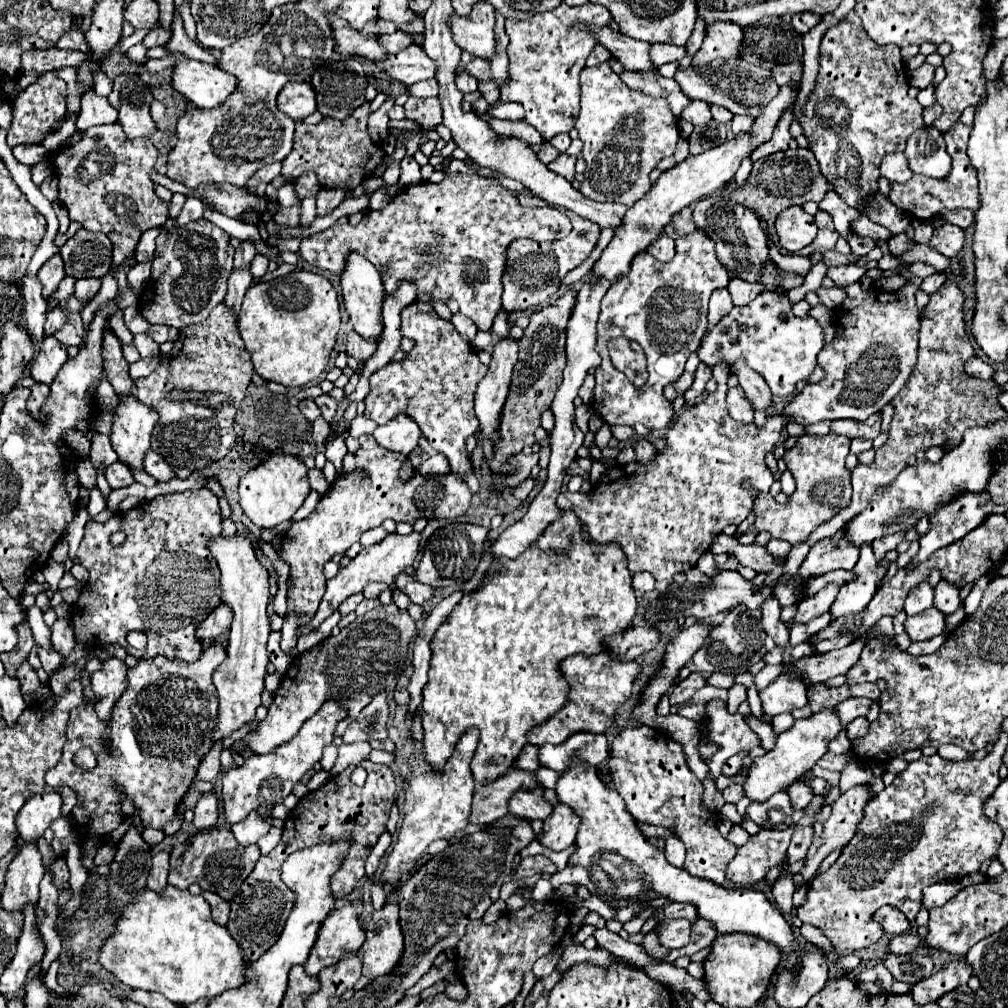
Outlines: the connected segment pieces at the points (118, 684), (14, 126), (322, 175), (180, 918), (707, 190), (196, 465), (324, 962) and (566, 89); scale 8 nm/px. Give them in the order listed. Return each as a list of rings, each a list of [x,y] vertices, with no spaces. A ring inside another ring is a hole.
[[[117,658],[105,660],[103,668],[91,674],[91,688],[95,692],[97,716],[109,720],[119,696],[127,688],[127,664]]]
[[[57,70],[45,72],[31,86],[27,86],[15,98],[13,106],[13,122],[7,132],[7,144],[11,148],[17,144],[41,144],[49,134],[53,134],[53,126],[65,118],[67,112],[67,84],[57,76]]]
[[[371,102],[361,104],[353,112],[353,116],[347,120],[325,118],[323,122],[319,122],[315,126],[299,122],[297,130],[295,130],[295,148],[283,160],[281,174],[299,178],[307,172],[315,172],[321,186],[327,186],[327,188],[337,186],[345,192],[351,192],[355,186],[359,186],[383,162],[383,156],[385,156],[383,146],[373,144],[373,140],[367,132],[367,118],[371,114],[369,104]]]
[[[167,886],[161,894],[151,890],[141,892],[119,918],[117,932],[101,948],[99,962],[123,984],[147,992],[159,992],[181,1006],[189,1006],[201,998],[213,1000],[225,990],[247,984],[245,972],[249,968],[249,960],[245,958],[237,940],[229,934],[225,926],[213,922],[211,908],[203,900],[203,896],[193,896],[189,894],[189,890],[179,890],[175,886]]]
[[[781,86],[781,92],[763,108],[761,116],[757,116],[755,128],[751,130],[749,136],[735,136],[733,140],[709,148],[707,152],[699,154],[699,156],[689,156],[687,160],[683,160],[681,164],[677,164],[675,168],[667,170],[661,174],[661,178],[653,184],[653,188],[647,192],[647,196],[643,196],[635,206],[631,206],[623,218],[623,224],[615,230],[613,240],[607,244],[607,248],[601,252],[599,260],[593,264],[593,274],[597,278],[605,278],[609,282],[617,282],[621,276],[627,276],[631,270],[631,262],[637,254],[645,252],[647,246],[659,238],[659,234],[663,234],[665,226],[673,220],[675,214],[679,214],[683,208],[691,206],[693,202],[699,202],[701,198],[711,196],[713,192],[717,192],[719,188],[723,188],[725,184],[729,184],[741,164],[741,160],[745,156],[749,156],[759,144],[763,144],[765,140],[769,140],[769,136],[773,134],[775,124],[779,122],[783,110],[793,108],[797,98],[797,88],[793,86]]]
[[[219,304],[211,310],[211,316],[195,326],[187,326],[181,330],[173,350],[167,356],[161,356],[161,362],[155,372],[145,378],[135,380],[135,396],[145,406],[151,406],[159,414],[159,422],[153,432],[153,452],[159,452],[171,466],[201,470],[223,456],[235,444],[235,414],[239,410],[241,400],[245,398],[245,390],[253,378],[253,362],[251,354],[245,350],[243,340],[237,332],[235,316],[229,312],[225,304]]]
[[[345,902],[343,906],[333,908],[323,920],[303,968],[317,976],[323,968],[337,964],[345,952],[355,952],[355,948],[361,948],[363,942],[365,930],[359,922],[355,902]]]
[[[561,2],[559,8],[537,13],[529,20],[505,20],[511,84],[501,88],[501,102],[521,102],[525,106],[525,122],[535,126],[543,140],[573,128],[579,116],[579,74],[597,44],[593,28],[609,26],[611,20],[613,16],[605,6],[591,2],[583,6],[567,6]],[[577,24],[583,24],[585,28],[575,28]]]

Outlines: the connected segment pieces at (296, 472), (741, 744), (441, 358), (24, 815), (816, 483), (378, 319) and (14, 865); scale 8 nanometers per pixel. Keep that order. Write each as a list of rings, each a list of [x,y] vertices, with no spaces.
[[[275,454],[249,470],[239,484],[239,504],[245,516],[259,528],[275,528],[277,524],[291,520],[311,492],[307,472],[307,466],[289,454]]]
[[[715,698],[707,704],[707,718],[709,718],[709,740],[719,744],[719,752],[707,760],[709,766],[709,778],[721,776],[721,766],[727,758],[741,750],[755,748],[761,740],[759,736],[747,726],[745,718],[741,714],[729,714],[725,708],[725,702]]]
[[[413,302],[401,312],[401,334],[415,340],[415,348],[407,358],[389,362],[371,374],[371,390],[365,396],[365,416],[377,424],[387,424],[397,414],[407,414],[421,426],[427,442],[447,456],[451,472],[459,478],[473,474],[469,452],[465,440],[473,436],[479,428],[477,416],[473,412],[473,398],[477,384],[487,374],[473,350],[453,324],[439,318],[431,304]]]
[[[45,792],[27,800],[23,812],[17,816],[17,830],[25,842],[35,842],[43,832],[61,816],[61,796],[57,792]]]
[[[833,432],[827,436],[811,436],[811,434],[801,436],[783,456],[787,468],[793,472],[793,476],[797,480],[797,490],[793,492],[789,504],[777,504],[769,492],[757,494],[753,498],[755,530],[769,532],[773,538],[781,538],[781,540],[787,540],[791,546],[797,546],[797,544],[805,542],[815,528],[819,528],[821,524],[825,524],[827,520],[837,516],[845,506],[849,506],[849,502],[851,502],[851,470],[845,466],[845,458],[849,456],[849,444],[851,444],[851,440],[847,440],[847,436],[839,436]]]
[[[351,256],[351,260],[347,262],[347,272],[343,272],[341,276],[341,288],[343,288],[345,310],[349,314],[349,322],[353,330],[365,340],[373,340],[379,344],[383,338],[383,328],[385,328],[383,314],[381,314],[385,292],[383,292],[383,282],[377,268],[369,260],[363,260],[363,256]]]
[[[23,844],[19,854],[9,864],[5,876],[5,888],[1,894],[1,906],[7,912],[21,912],[27,904],[37,904],[39,882],[45,874],[41,854],[35,844]]]

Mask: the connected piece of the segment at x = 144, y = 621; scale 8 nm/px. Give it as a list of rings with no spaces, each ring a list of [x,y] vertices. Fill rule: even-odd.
[[[209,488],[157,496],[129,512],[113,512],[105,524],[89,520],[81,546],[77,550],[77,558],[89,572],[89,580],[81,588],[79,600],[73,604],[71,624],[77,642],[87,644],[89,648],[119,644],[135,658],[153,658],[157,654],[163,654],[167,658],[195,662],[203,650],[201,642],[195,638],[195,630],[221,604],[219,568],[209,552],[209,542],[219,534],[219,502]],[[115,532],[123,532],[127,536],[119,546],[113,546],[109,540],[109,536]],[[131,630],[147,634],[149,644],[145,650],[135,650],[127,644],[125,638]]]

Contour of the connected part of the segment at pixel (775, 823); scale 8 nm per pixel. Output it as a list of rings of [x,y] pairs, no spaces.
[[[777,792],[775,796],[767,798],[765,802],[753,802],[747,808],[747,818],[751,818],[761,828],[781,830],[791,826],[791,816],[795,808],[791,804],[791,798],[787,792]]]

